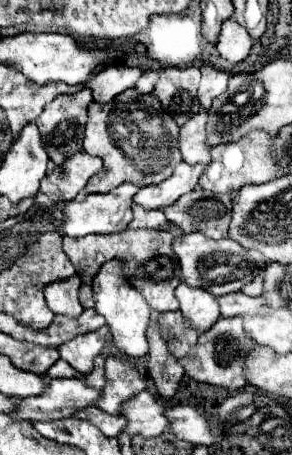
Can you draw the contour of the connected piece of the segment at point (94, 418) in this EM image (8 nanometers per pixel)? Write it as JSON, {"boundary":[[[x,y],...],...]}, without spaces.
{"boundary":[[[89,407],[89,409],[81,409],[81,413],[75,413],[73,417],[77,419],[85,419],[89,423],[93,423],[103,435],[107,437],[117,437],[121,433],[121,429],[125,427],[125,419],[121,415],[109,415],[109,413],[101,413],[99,409],[95,407]]]}

